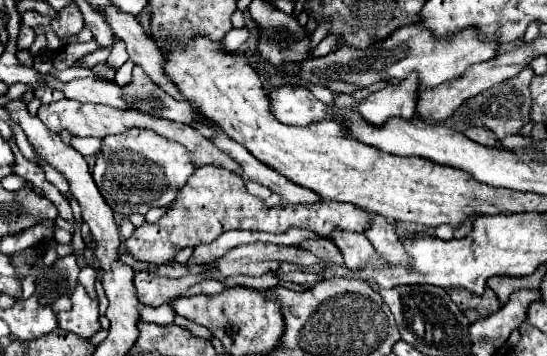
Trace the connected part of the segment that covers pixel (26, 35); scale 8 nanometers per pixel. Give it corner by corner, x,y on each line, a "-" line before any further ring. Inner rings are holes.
22,25
20,29
20,37
18,37
18,41
16,41
18,49
28,49
28,47
31,47
33,42
34,42
34,29

